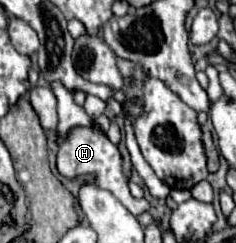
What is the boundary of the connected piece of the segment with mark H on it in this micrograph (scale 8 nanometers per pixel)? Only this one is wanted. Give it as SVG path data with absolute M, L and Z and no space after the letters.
M77 127L71 131L69 139L59 147L57 169L65 177L91 177L101 189L111 191L127 207L127 211L135 217L151 209L147 199L133 199L131 197L127 181L125 181L123 171L121 171L121 155L119 155L117 147L103 133L99 133L95 127L85 127L85 129Z

